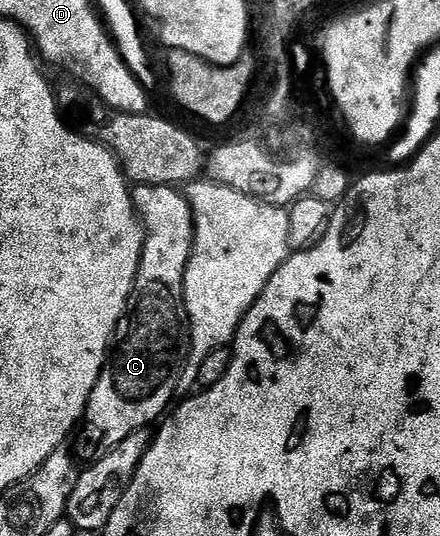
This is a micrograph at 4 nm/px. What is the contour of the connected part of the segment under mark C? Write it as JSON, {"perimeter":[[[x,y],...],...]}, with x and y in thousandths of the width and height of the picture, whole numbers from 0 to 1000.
{"perimeter":[[[314,341],[300,351],[298,362],[302,366],[302,386],[311,392],[311,407],[318,409],[320,422],[330,433],[330,455],[325,457],[325,472],[320,474],[320,493],[307,517],[307,532],[293,550],[293,569],[284,576],[284,590],[270,599],[266,619],[259,621],[257,638],[248,649],[248,668],[241,670],[239,687],[230,690],[225,711],[207,733],[202,754],[193,757],[193,780],[189,784],[189,804],[193,797],[193,812],[177,810],[173,813],[173,819],[177,817],[175,841],[170,840],[173,854],[184,860],[195,856],[191,862],[202,868],[234,854],[252,838],[261,838],[261,830],[270,830],[270,823],[280,823],[286,815],[298,815],[298,808],[332,802],[341,793],[355,791],[386,765],[389,754],[395,750],[393,735],[405,735],[407,729],[411,688],[420,683],[425,668],[423,657],[416,653],[430,623],[430,586],[420,575],[420,504],[430,493],[430,483],[439,476],[439,392],[434,390],[430,373],[420,369],[418,362],[400,347],[382,341],[373,341],[370,345]]]}

